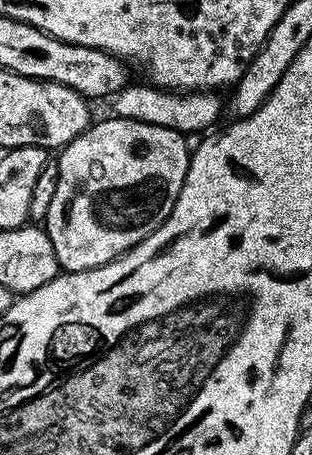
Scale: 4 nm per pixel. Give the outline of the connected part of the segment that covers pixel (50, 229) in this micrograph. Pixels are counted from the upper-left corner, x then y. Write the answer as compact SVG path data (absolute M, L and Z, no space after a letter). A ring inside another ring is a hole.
M110 118L103 119L100 123L99 120L92 122L87 130L81 132L72 143L67 144L66 147L58 152L59 180L57 181L57 193L53 193L53 201L49 204L49 213L45 220L45 230L49 241L53 241L53 253L57 253L57 261L64 272L97 269L101 265L118 259L119 256L138 245L145 237L149 237L149 233L156 231L169 217L169 213L181 193L181 185L185 181L187 170L191 164L191 151L189 146L187 147L186 141L183 140L186 139L184 132L165 129L161 125L149 125L148 123L133 121L132 119Z

